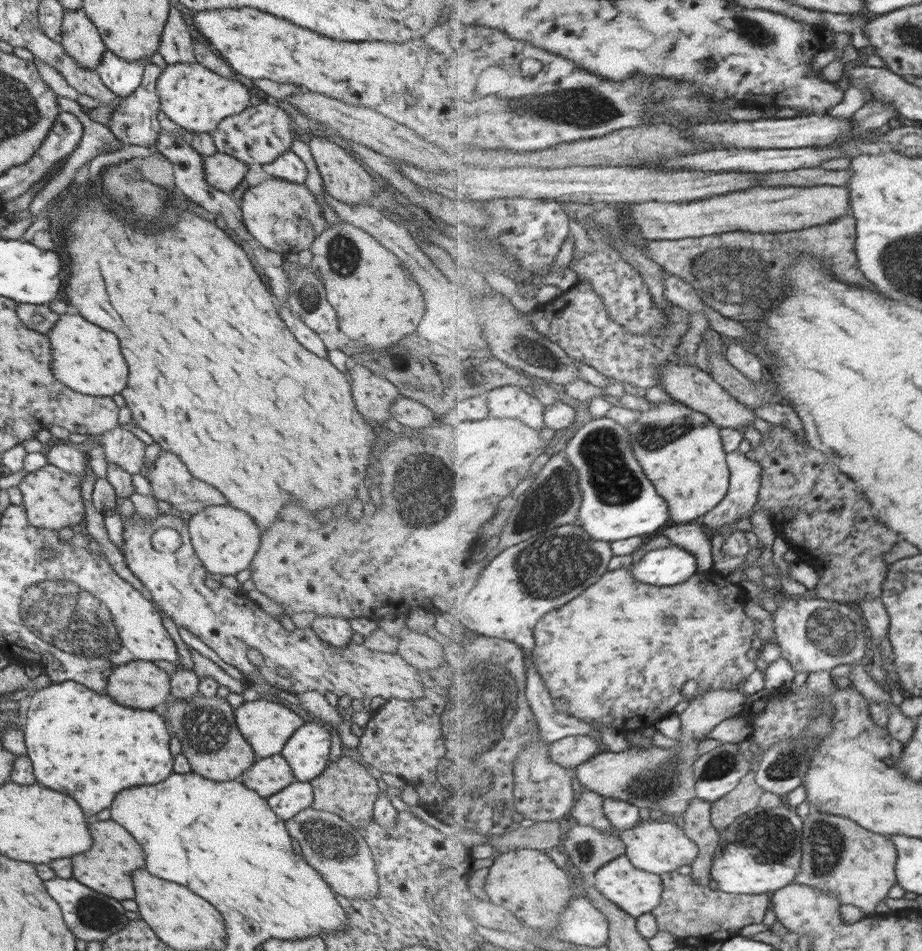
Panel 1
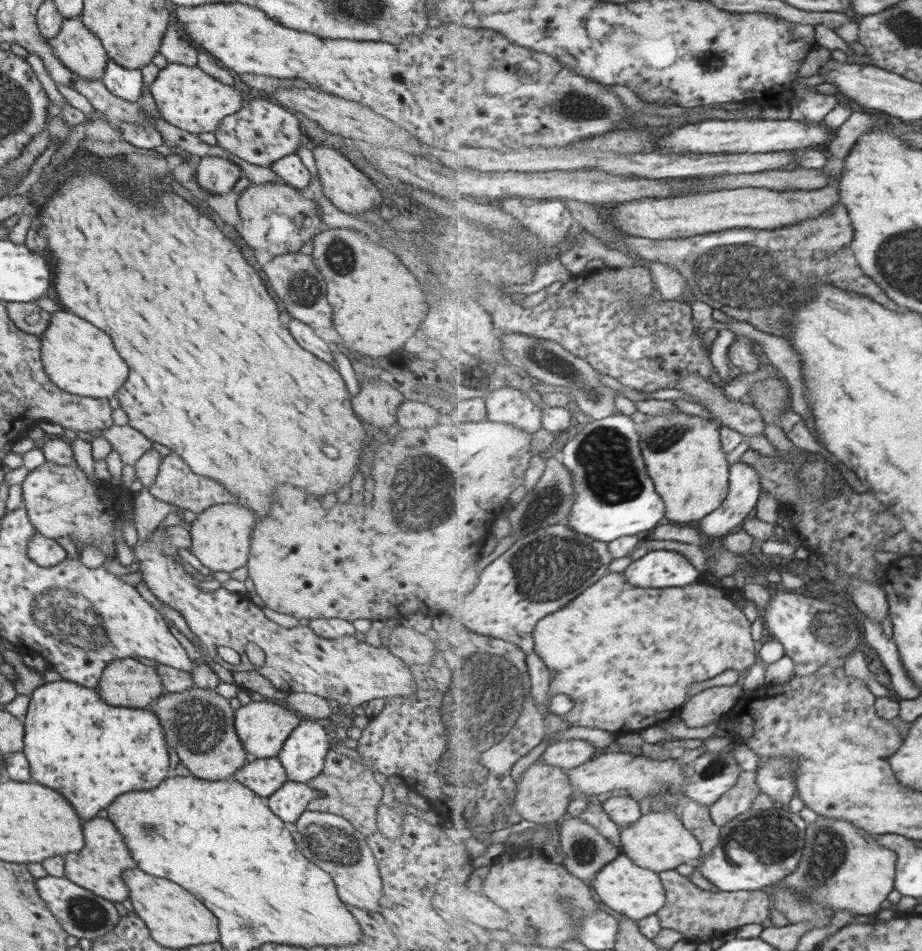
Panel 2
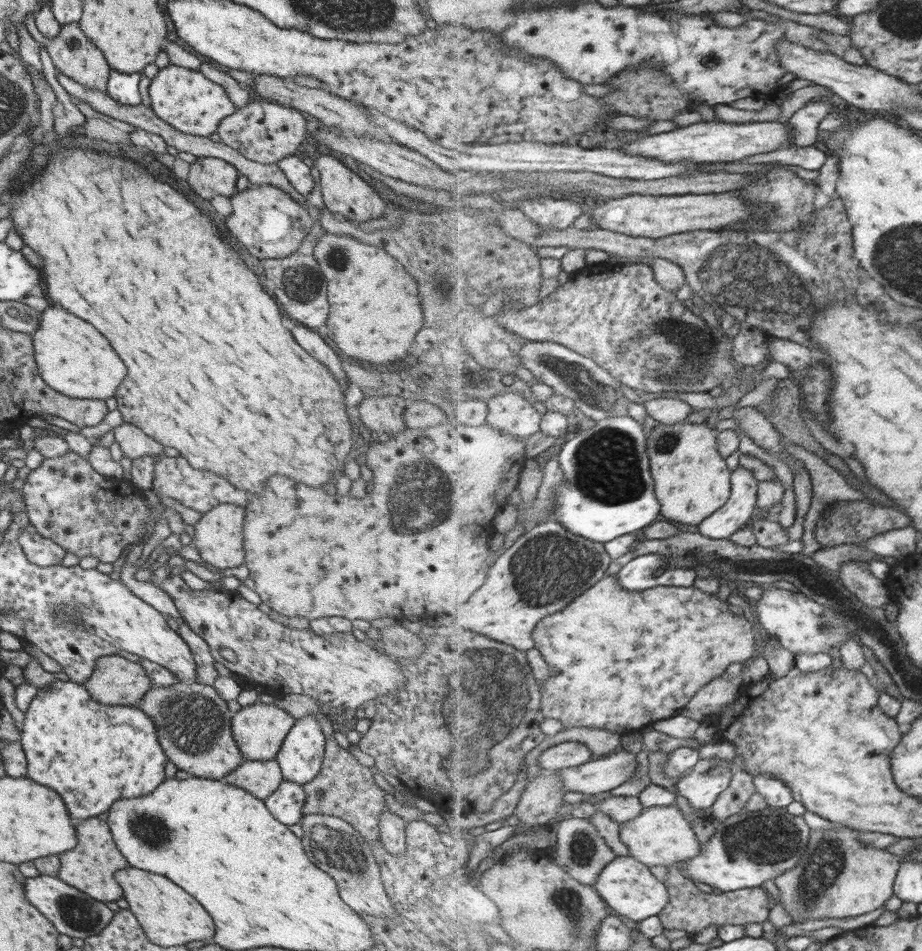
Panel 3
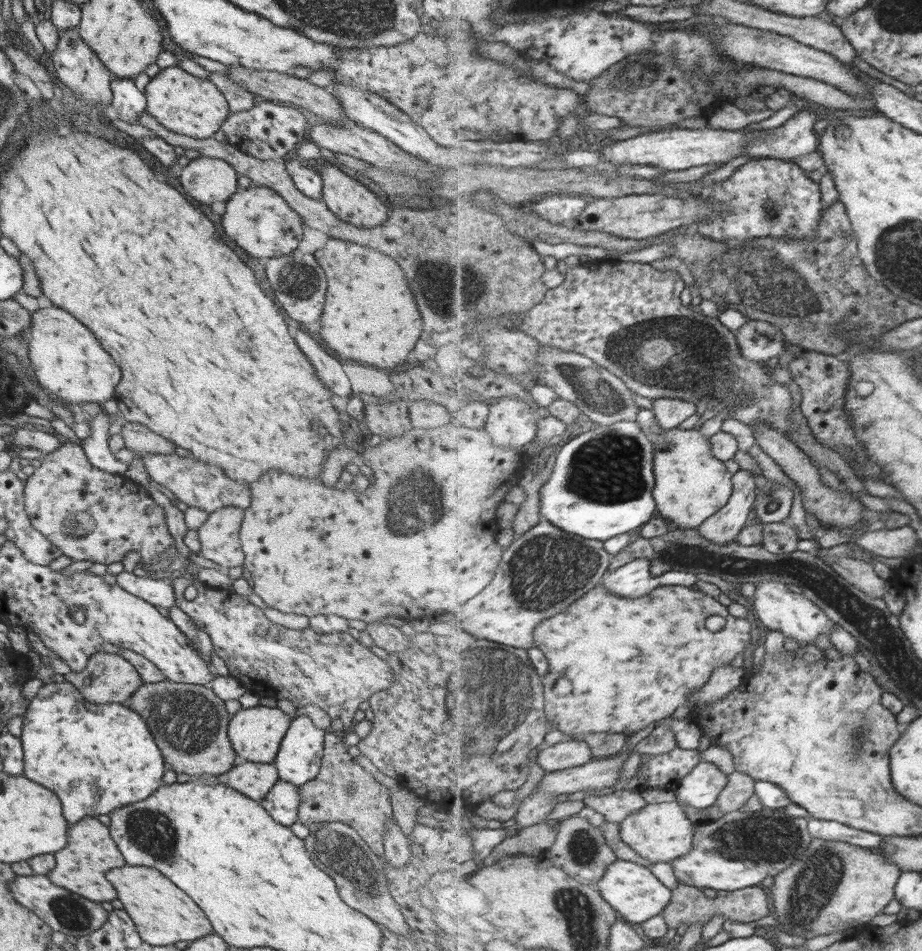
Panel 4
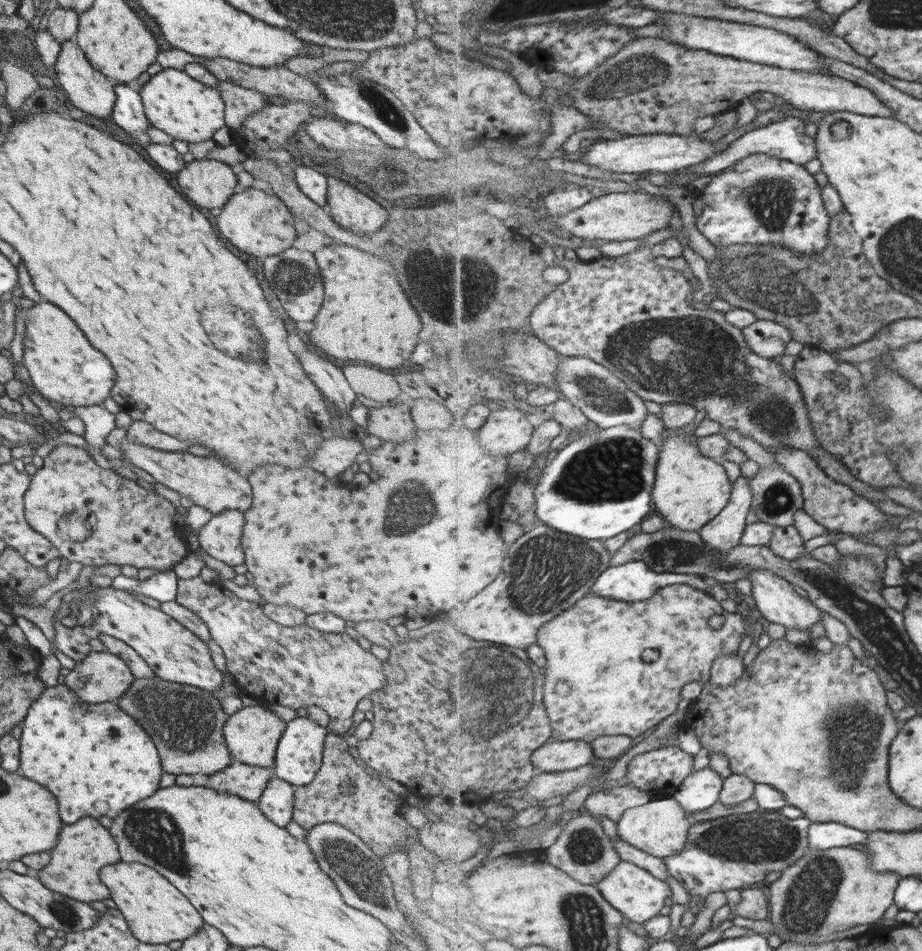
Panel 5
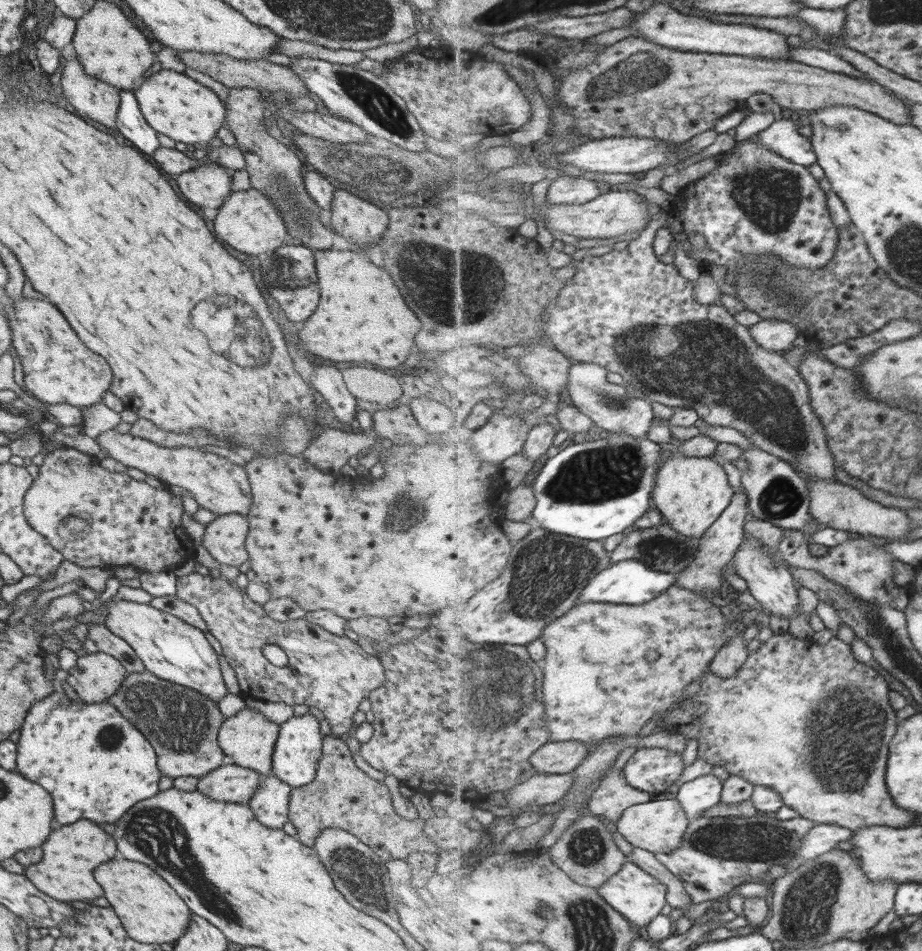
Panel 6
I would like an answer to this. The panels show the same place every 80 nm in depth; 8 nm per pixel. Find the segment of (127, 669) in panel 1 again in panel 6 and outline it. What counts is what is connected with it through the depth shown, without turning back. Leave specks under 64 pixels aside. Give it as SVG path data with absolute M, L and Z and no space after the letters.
M97 651L84 653L67 671L66 682L85 703L105 702L116 693L128 672L110 654Z

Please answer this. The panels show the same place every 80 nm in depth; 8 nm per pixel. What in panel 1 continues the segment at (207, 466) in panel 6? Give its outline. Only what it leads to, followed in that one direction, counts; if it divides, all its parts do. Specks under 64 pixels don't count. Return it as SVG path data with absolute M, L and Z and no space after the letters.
M159 451L152 465L146 468L144 478L151 486L153 499L165 501L180 512L189 512L192 515L207 506L225 504L225 498L221 498L221 494L217 494L211 485L193 478L177 456L165 451Z

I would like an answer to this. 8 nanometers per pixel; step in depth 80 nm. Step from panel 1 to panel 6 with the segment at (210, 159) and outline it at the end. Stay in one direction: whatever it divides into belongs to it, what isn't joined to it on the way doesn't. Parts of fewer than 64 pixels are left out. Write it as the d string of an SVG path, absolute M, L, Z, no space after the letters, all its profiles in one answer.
M205 163L178 174L175 182L191 204L218 209L230 193L231 177L221 165Z

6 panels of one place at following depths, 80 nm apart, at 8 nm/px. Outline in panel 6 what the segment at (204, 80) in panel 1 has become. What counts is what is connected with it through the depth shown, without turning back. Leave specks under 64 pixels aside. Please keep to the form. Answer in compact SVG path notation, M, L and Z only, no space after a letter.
M161 69L153 73L132 93L142 117L155 132L168 136L174 142L183 142L190 148L209 142L225 123L222 100L195 79L174 70Z

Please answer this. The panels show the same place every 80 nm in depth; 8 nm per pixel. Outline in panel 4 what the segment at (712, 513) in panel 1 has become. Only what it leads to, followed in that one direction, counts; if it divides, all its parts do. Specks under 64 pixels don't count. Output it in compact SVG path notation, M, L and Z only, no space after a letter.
M738 470L732 475L732 481L734 490L728 505L698 528L705 538L718 545L735 541L740 532L753 522L752 512L757 499L755 478L747 470Z

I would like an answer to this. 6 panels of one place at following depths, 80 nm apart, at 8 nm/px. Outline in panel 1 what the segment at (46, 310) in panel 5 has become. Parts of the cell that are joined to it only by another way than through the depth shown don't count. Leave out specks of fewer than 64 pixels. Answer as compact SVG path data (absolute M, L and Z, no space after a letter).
M69 310L58 315L59 320L45 334L51 347L51 376L65 388L80 395L93 397L113 397L125 388L127 366L119 352L119 340L115 334L93 326Z

